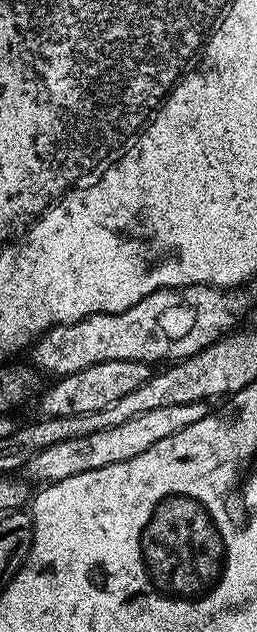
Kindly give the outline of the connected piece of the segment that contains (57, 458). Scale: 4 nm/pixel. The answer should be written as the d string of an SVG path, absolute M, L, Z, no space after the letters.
M207 400L157 407L155 411L146 411L135 419L126 419L126 423L118 423L118 427L106 427L106 431L94 431L92 435L82 435L78 439L66 439L66 443L54 443L54 447L46 447L46 451L38 451L28 458L26 470L39 483L51 483L70 479L70 475L82 475L82 471L110 467L110 463L126 463L126 459L134 459L134 455L150 451L154 443L178 435L178 431L186 431L186 427L198 423L198 419L202 419L209 411Z

